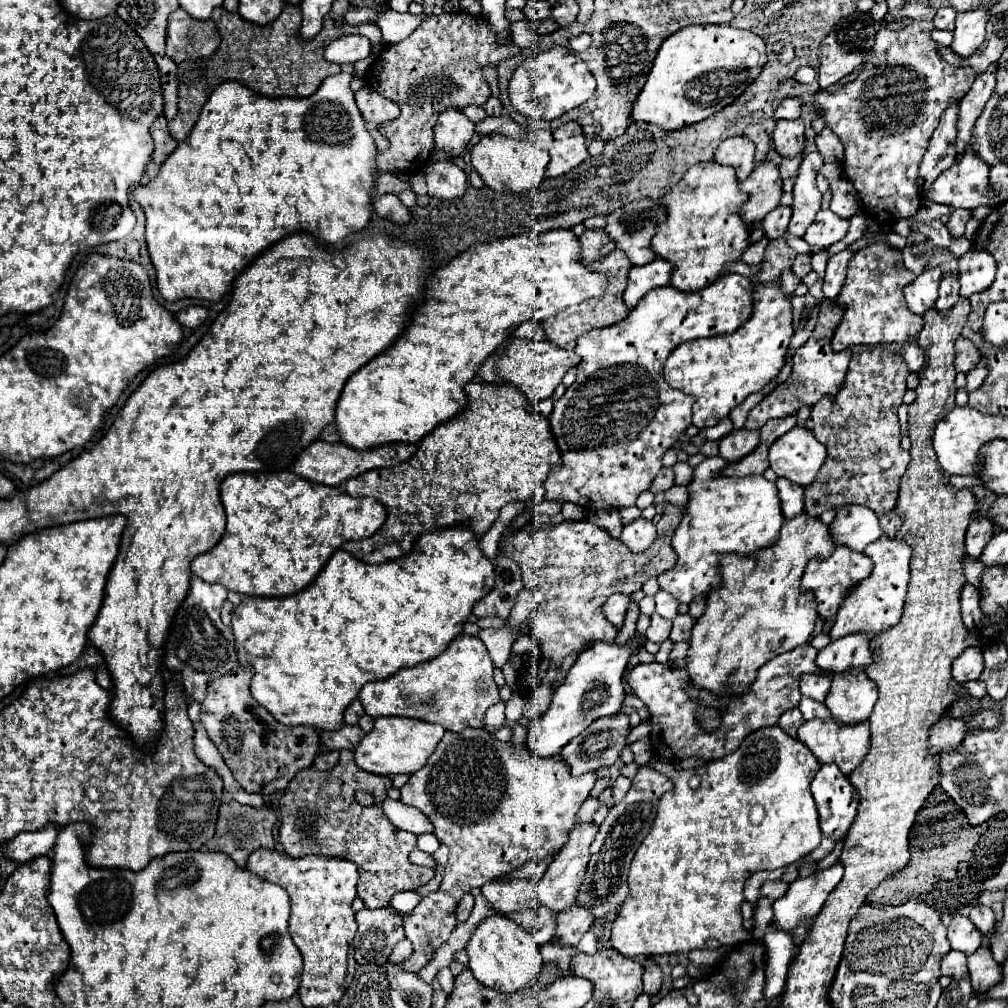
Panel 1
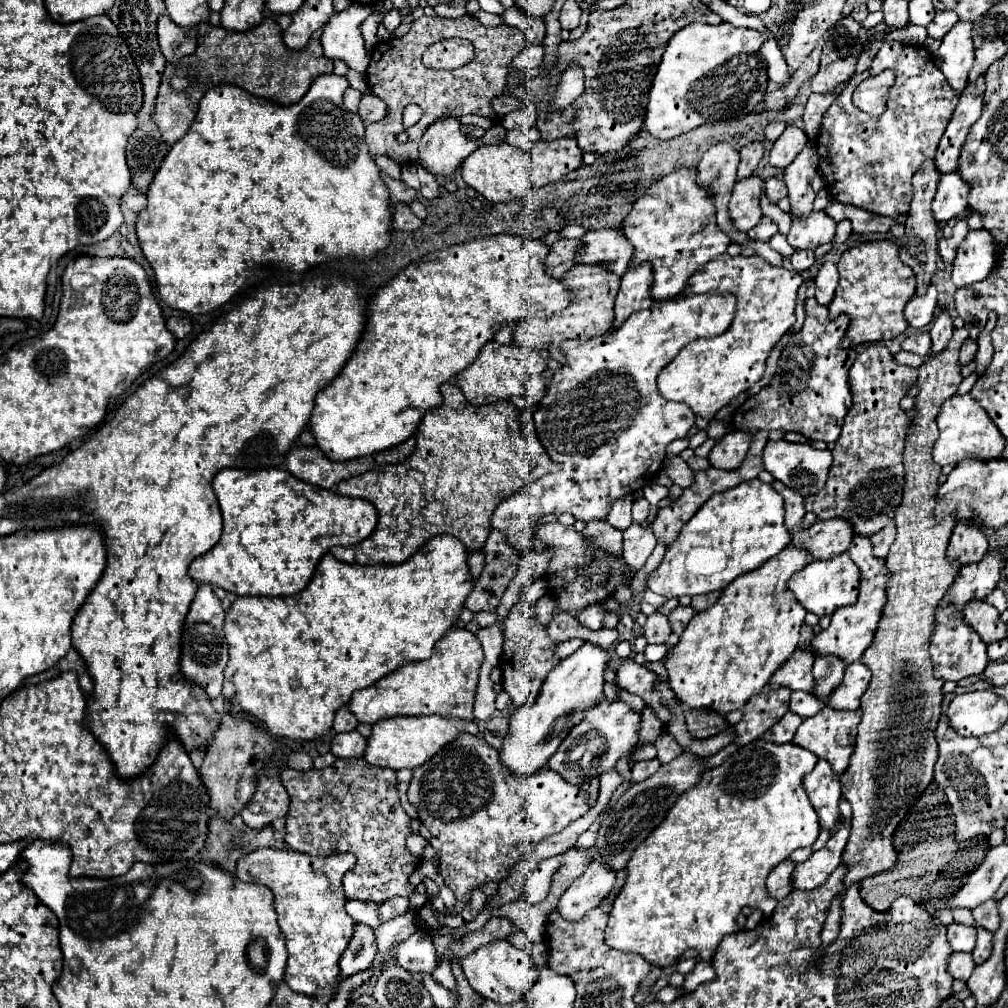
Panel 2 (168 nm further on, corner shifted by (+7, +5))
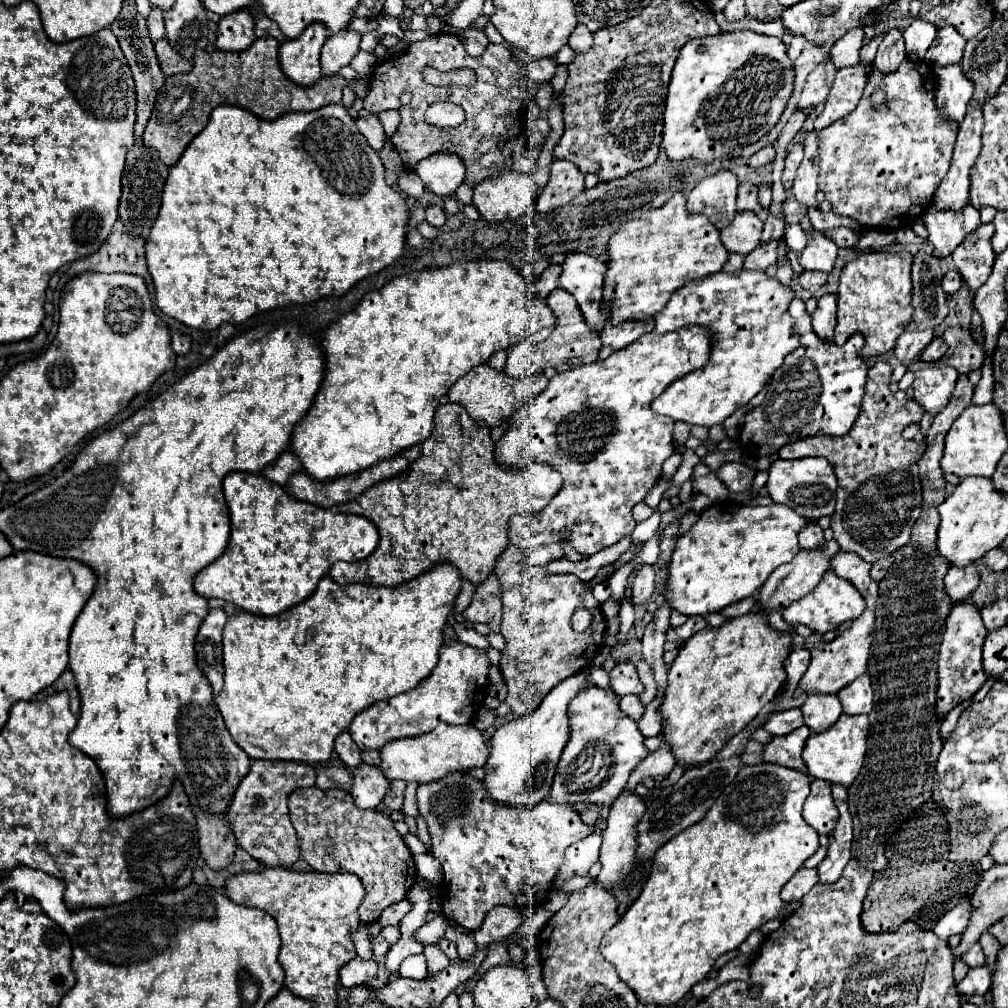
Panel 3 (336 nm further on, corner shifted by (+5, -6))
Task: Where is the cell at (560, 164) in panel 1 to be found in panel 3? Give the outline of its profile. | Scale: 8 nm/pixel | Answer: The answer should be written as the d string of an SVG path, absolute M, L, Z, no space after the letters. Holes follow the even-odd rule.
M555 160L551 166L549 184L541 190L537 200L537 212L547 214L569 204L577 194L585 190L585 174L573 162Z

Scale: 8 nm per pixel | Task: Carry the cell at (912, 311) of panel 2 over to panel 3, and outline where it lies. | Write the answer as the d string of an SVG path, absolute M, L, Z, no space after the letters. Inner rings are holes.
M925 330L925 332L903 332L897 338L897 344L893 348L893 354L903 364L907 364L907 362L919 362L923 350L933 340L933 336L935 336L933 330L931 332L929 330Z

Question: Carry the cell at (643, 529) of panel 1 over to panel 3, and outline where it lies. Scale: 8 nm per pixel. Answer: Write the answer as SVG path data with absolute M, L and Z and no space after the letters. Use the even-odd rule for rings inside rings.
M645 566L643 570L637 572L631 590L633 590L631 592L633 606L647 604L647 600L651 598L653 590L655 590L655 570L653 570L653 566Z

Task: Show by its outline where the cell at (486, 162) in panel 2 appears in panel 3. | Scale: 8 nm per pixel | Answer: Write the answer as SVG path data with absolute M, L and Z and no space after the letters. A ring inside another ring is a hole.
M501 172L501 176L477 184L473 194L473 206L491 224L515 220L535 206L535 202L537 186L521 172Z

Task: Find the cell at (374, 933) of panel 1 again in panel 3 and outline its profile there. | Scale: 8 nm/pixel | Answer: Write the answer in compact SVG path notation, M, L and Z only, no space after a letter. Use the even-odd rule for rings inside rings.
M359 956L353 958L349 964L345 964L339 972L341 976L341 984L345 988L353 988L353 986L361 986L367 984L377 972L377 962L373 960L361 960Z

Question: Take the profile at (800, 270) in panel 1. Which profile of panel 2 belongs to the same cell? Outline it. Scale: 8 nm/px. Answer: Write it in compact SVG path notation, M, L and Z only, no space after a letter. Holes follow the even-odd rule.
M795 251L791 255L791 263L793 263L795 271L801 273L801 271L807 271L815 263L815 255L813 255L813 251Z

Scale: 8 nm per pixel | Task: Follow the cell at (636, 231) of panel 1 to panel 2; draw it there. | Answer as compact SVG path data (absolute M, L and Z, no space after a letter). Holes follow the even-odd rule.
M603 227L603 229L587 231L581 237L581 241L585 247L583 247L583 255L577 257L577 263L603 263L619 277L625 273L633 257L633 245L627 241L621 229Z

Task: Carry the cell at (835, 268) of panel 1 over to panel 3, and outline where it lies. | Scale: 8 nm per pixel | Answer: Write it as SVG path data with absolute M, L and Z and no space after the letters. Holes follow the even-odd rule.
M827 294L827 296L819 298L819 304L813 312L813 332L821 340L833 340L833 330L837 324L835 310L837 310L837 296L835 294Z

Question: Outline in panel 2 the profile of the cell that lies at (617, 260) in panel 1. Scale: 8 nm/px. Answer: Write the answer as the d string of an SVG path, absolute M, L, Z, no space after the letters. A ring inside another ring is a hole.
M573 265L565 275L565 283L575 289L575 297L571 305L555 317L549 319L535 319L533 323L517 323L513 329L513 341L525 349L547 349L553 345L559 345L565 339L589 339L607 333L613 327L615 313L613 303L619 289L619 277L615 273L607 271L605 265ZM599 271L599 273L597 273Z

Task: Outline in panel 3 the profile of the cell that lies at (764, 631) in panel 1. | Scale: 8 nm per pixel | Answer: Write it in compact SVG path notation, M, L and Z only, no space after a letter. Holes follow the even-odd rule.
M753 610L747 616L739 616L725 622L721 628L703 630L687 640L687 644L681 648L679 656L669 668L669 684L663 704L659 708L659 714L663 718L661 734L667 746L671 748L677 764L681 764L685 770L697 764L709 764L713 756L717 756L717 752L721 752L721 748L737 732L741 732L765 704L769 704L775 698L775 694L785 682L783 662L789 656L791 638L791 630L771 630L767 624L767 614L761 610Z

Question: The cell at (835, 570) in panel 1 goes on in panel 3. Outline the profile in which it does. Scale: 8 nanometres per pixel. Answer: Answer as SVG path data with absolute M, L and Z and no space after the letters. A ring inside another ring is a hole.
M833 570L827 572L821 580L821 584L817 584L817 588L813 588L813 592L809 592L807 596L803 596L801 600L793 602L789 608L783 608L783 618L787 624L803 624L807 626L811 632L817 634L825 634L829 630L835 630L837 626L841 626L847 620L855 620L863 614L865 610L865 600L863 596L857 592L857 588L853 588L853 584L849 584L847 580L839 578Z

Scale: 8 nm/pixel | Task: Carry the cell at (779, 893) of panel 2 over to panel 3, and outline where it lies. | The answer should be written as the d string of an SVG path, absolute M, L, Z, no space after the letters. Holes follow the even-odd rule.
M803 866L803 868L799 868L799 870L795 872L795 876L785 884L785 888L781 890L781 898L783 898L783 902L801 900L815 884L817 884L817 870Z

